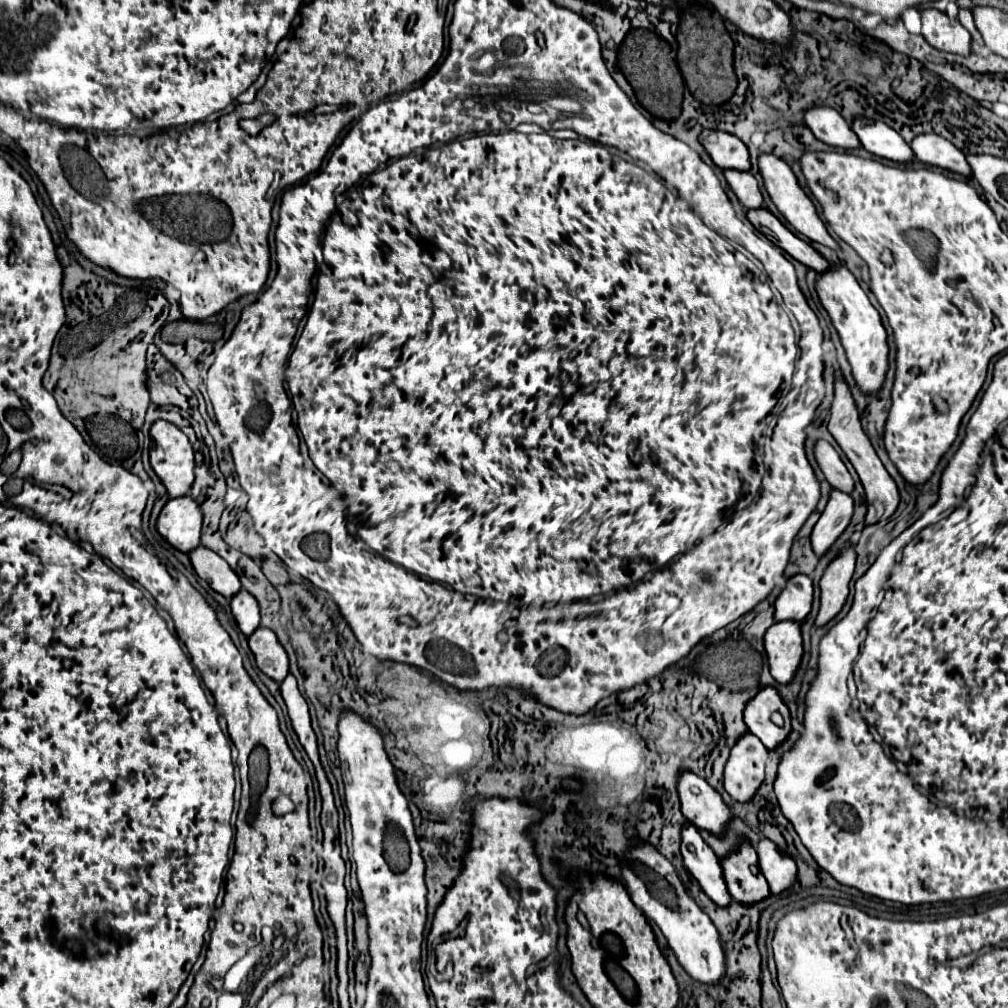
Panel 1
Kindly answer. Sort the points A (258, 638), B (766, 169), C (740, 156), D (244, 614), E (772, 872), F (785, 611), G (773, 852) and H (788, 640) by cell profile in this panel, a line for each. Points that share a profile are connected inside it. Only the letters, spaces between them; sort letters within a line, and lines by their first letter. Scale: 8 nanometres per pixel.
A
B
C
D
E G
F
H

